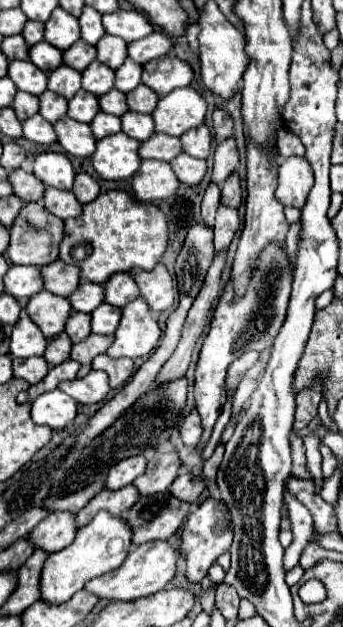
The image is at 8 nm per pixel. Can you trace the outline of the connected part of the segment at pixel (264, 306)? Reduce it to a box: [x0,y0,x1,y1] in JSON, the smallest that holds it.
[194,246,292,452]

